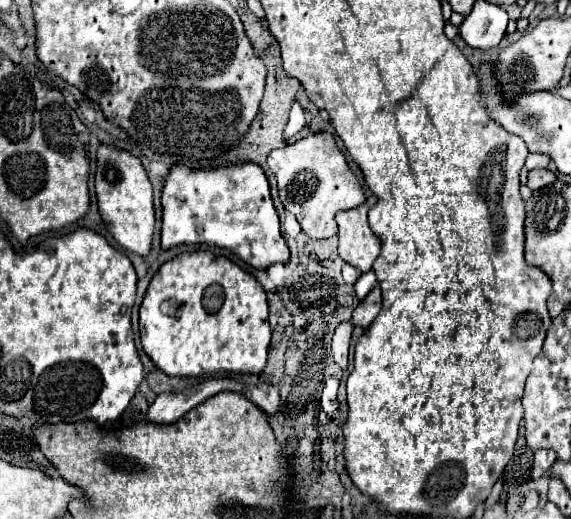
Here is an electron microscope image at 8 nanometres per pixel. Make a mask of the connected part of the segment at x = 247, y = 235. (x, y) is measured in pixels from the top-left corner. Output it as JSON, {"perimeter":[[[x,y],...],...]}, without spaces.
{"perimeter":[[[242,161],[220,169],[188,169],[174,165],[164,179],[162,209],[164,249],[182,243],[214,243],[256,269],[266,269],[272,263],[286,263],[290,259],[266,173],[254,161]]]}

